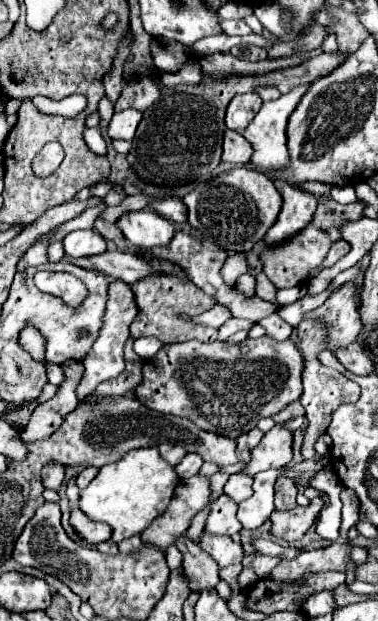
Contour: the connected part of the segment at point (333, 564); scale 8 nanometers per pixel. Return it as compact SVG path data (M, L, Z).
M333 543L323 549L305 549L297 559L283 561L271 571L271 579L297 579L309 571L347 571L347 563L351 563L351 545L349 543Z

